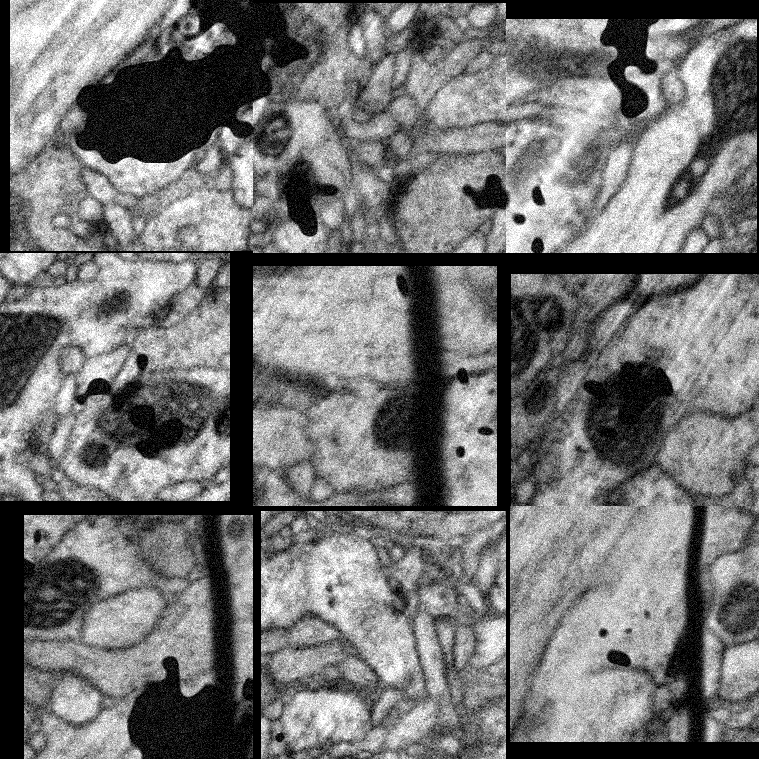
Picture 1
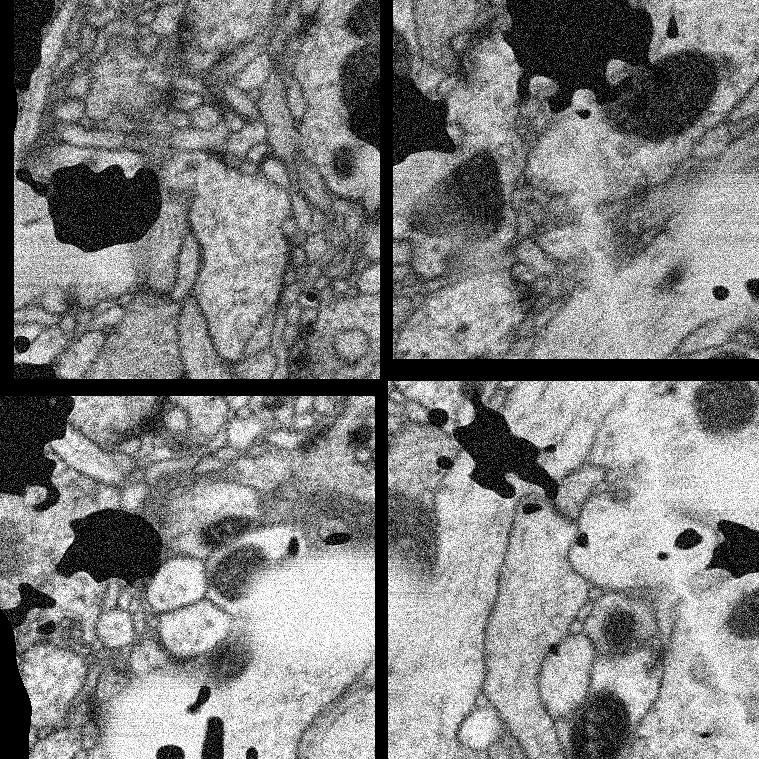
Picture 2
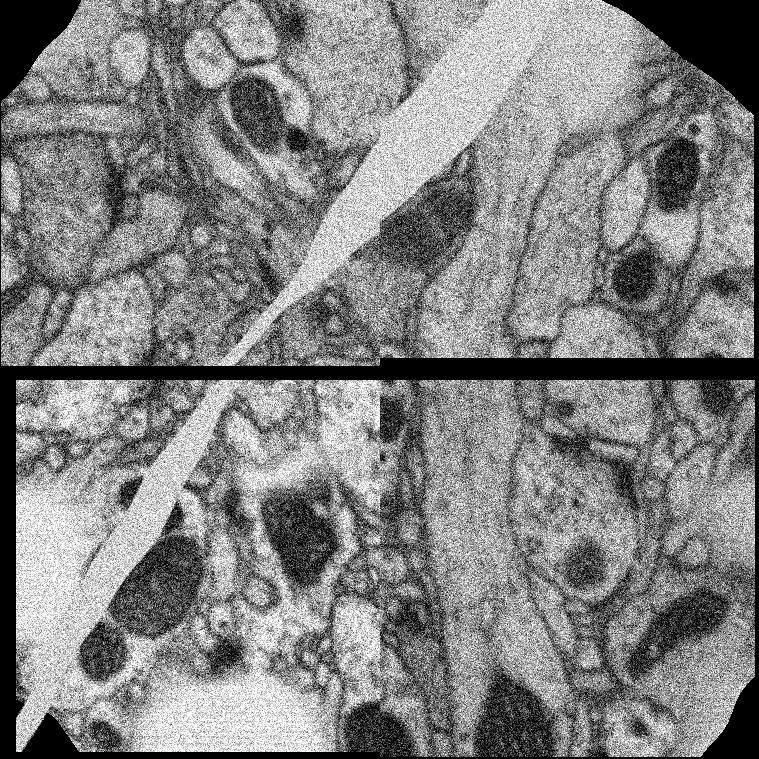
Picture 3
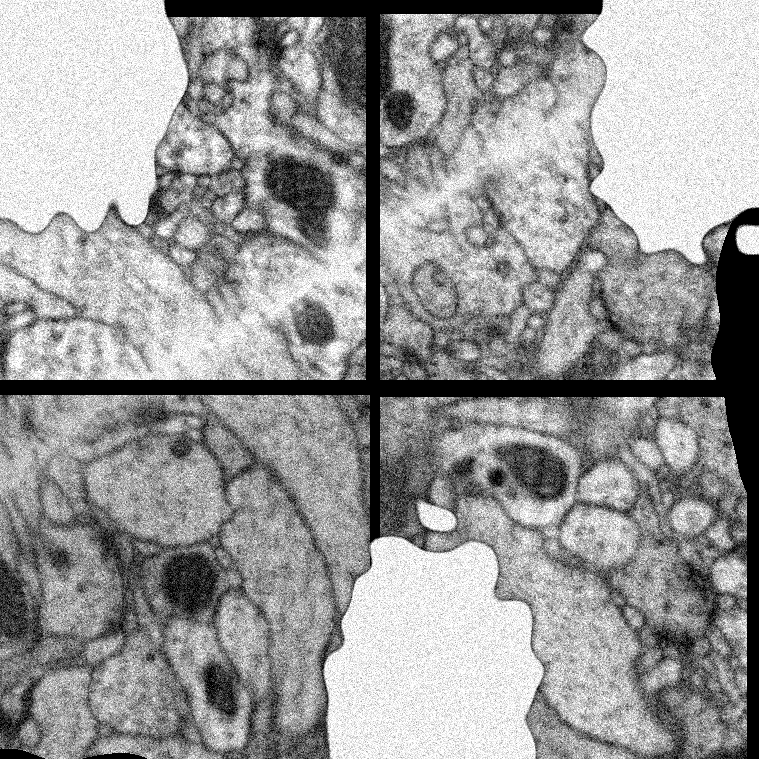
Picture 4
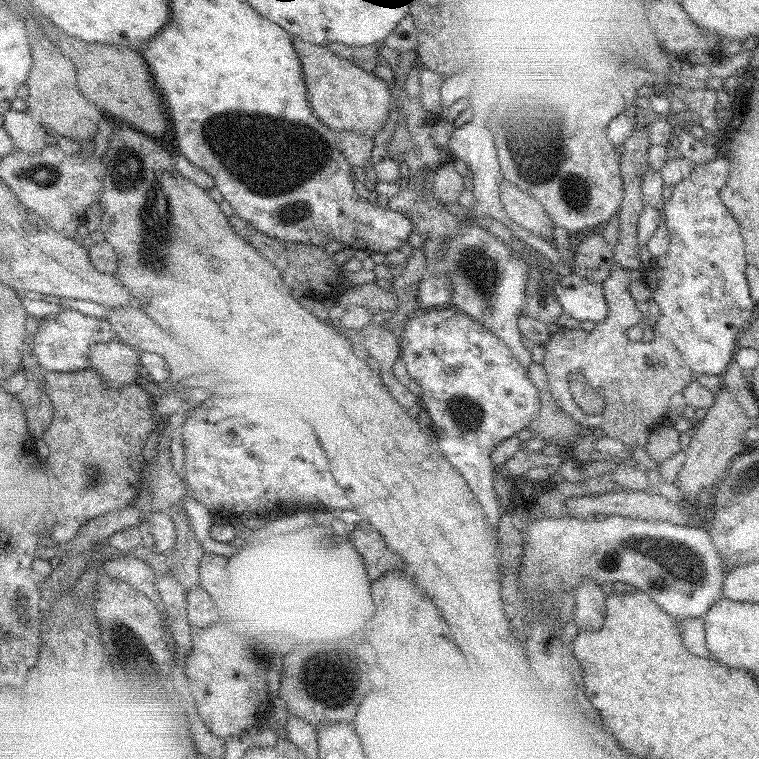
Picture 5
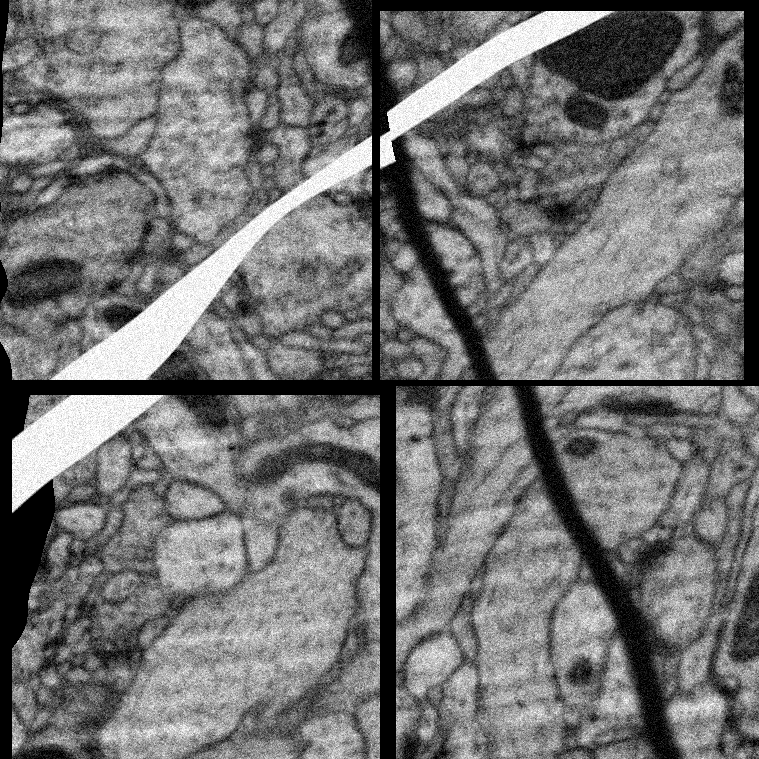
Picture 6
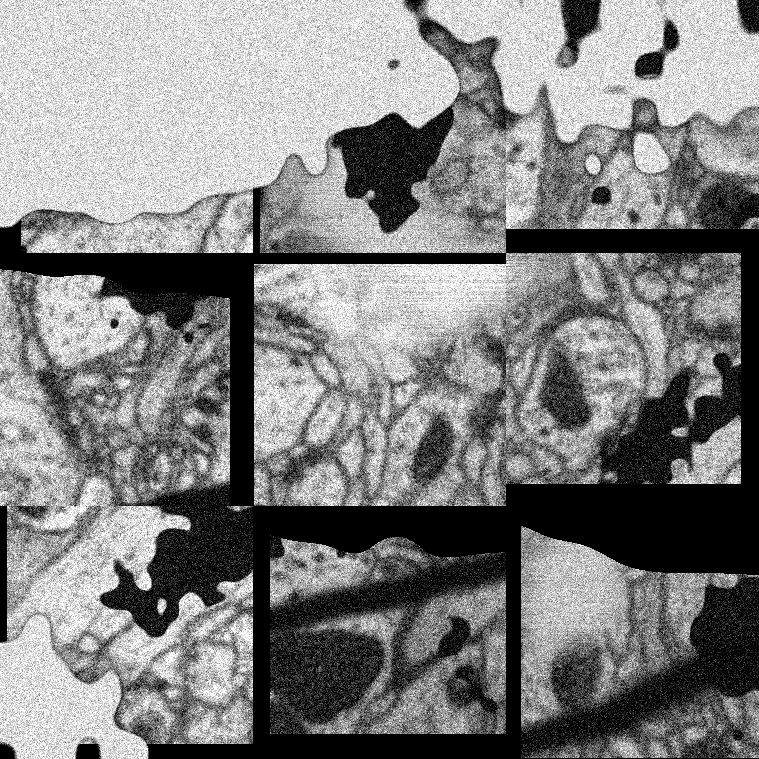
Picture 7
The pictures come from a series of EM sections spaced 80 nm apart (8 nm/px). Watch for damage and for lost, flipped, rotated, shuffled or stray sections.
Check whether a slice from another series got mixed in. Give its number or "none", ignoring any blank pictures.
none

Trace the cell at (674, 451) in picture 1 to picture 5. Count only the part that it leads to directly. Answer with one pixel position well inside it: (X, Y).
(344, 96)

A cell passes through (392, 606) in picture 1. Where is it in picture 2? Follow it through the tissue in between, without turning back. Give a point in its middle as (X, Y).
(238, 218)

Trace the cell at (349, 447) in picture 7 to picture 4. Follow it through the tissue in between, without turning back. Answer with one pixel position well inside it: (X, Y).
(56, 507)

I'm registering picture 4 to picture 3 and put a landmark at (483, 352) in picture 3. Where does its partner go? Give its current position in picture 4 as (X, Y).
(277, 423)

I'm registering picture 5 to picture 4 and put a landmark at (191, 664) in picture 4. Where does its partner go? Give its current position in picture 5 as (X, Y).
(335, 757)

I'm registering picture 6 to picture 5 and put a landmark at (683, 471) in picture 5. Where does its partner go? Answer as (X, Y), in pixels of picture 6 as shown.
(236, 356)

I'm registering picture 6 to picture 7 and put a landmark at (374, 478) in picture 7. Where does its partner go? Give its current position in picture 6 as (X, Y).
(738, 558)

